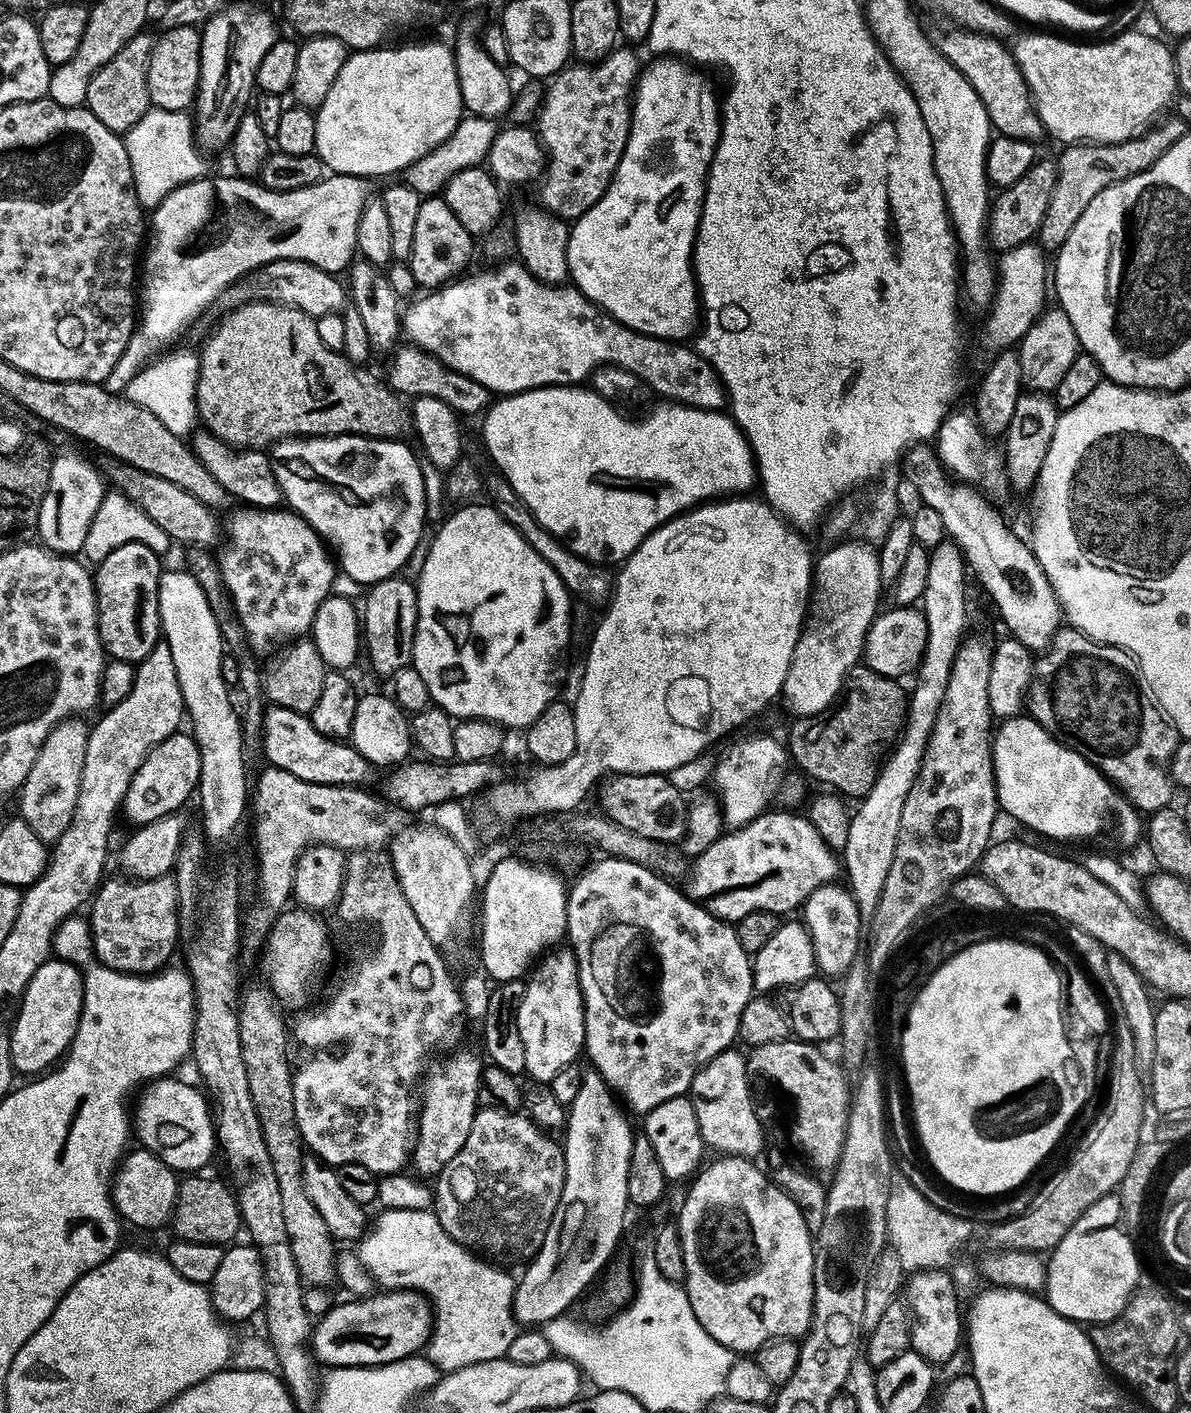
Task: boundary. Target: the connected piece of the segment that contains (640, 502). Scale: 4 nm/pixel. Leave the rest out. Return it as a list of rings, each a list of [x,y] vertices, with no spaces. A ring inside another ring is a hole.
[[[548,385],[542,388],[527,389],[521,393],[510,394],[489,405],[482,421],[484,444],[496,464],[496,468],[508,479],[512,492],[517,496],[523,507],[538,521],[546,531],[564,542],[567,549],[584,560],[595,564],[619,565],[628,559],[648,535],[656,528],[661,528],[668,520],[674,519],[680,513],[696,507],[697,504],[711,501],[723,496],[733,496],[749,493],[758,480],[758,469],[752,450],[740,428],[732,421],[731,415],[720,410],[707,408],[692,408],[689,404],[675,402],[660,402],[648,416],[640,420],[630,420],[615,410],[617,407],[609,400],[601,397],[591,387],[581,385]]]

